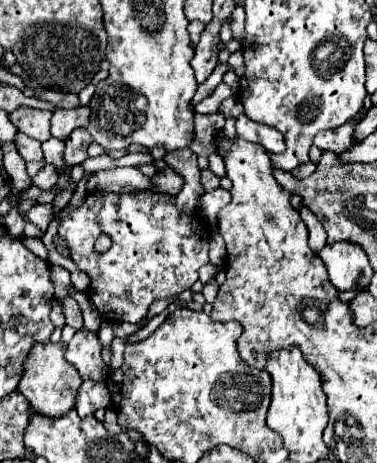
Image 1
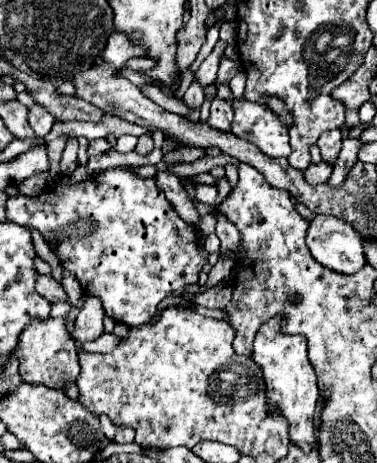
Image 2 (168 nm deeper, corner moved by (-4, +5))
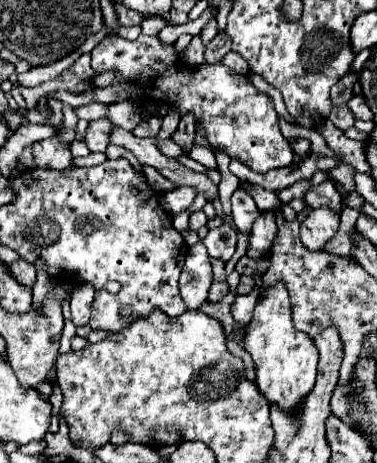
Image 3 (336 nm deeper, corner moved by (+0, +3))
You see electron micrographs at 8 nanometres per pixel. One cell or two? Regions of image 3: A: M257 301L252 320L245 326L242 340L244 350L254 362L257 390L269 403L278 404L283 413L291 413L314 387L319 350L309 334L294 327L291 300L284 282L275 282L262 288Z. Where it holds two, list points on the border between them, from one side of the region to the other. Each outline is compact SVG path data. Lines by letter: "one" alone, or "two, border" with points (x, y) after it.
A: one

